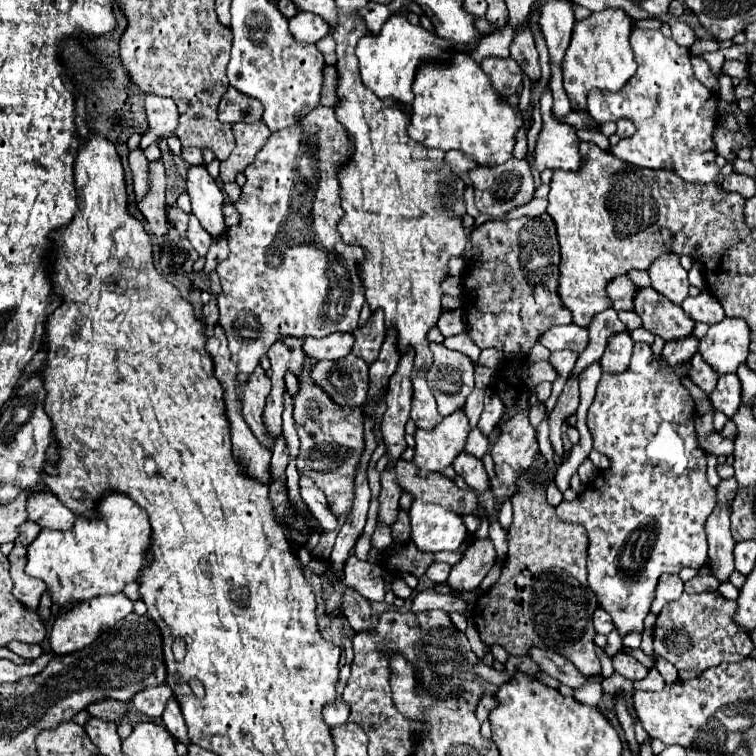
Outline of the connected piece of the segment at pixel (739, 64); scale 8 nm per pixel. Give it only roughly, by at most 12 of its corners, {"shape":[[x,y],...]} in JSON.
{"shape":[[725,60],[721,74],[747,78],[747,63]]}

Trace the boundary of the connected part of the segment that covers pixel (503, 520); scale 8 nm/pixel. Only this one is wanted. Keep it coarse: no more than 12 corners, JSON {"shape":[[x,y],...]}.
{"shape":[[511,499],[502,504],[498,517],[502,528],[508,531],[512,523]]}

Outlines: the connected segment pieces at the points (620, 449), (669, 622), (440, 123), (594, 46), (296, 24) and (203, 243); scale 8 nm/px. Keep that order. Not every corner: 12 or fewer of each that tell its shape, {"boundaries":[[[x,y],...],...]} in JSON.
{"boundaries":[[[635,344],[587,414],[563,522],[623,636],[701,568],[717,504],[681,376]],[[683,594],[657,616],[653,648],[677,670],[741,662],[753,642],[735,600]],[[469,54],[423,62],[407,134],[479,166],[523,126]],[[607,8],[575,24],[563,58],[571,110],[635,74],[633,20]],[[297,12],[289,30],[297,42],[315,44],[329,24],[313,12]],[[195,216],[189,220],[187,236],[199,256],[207,256],[211,236],[199,226]]]}

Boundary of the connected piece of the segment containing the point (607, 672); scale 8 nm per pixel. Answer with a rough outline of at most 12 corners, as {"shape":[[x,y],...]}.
{"shape":[[595,645],[604,678],[614,673],[612,660],[603,648]]}

